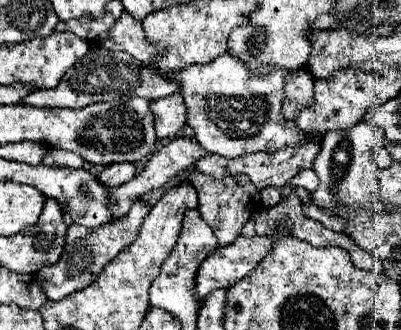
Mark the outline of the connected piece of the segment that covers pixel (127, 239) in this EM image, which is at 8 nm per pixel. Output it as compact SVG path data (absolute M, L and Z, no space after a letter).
M136 201L132 205L132 209L128 211L128 215L124 215L116 223L110 223L110 225L104 225L98 229L88 229L88 227L72 223L68 227L66 247L64 247L60 261L52 267L44 267L36 274L36 281L42 286L47 298L51 301L58 301L62 297L66 297L74 291L80 291L80 289L88 287L90 283L94 283L96 277L100 275L100 271L104 269L104 265L110 263L124 247L128 247L128 243L132 243L136 239L140 225L142 225L144 217L148 215L148 211L150 209L142 201Z

